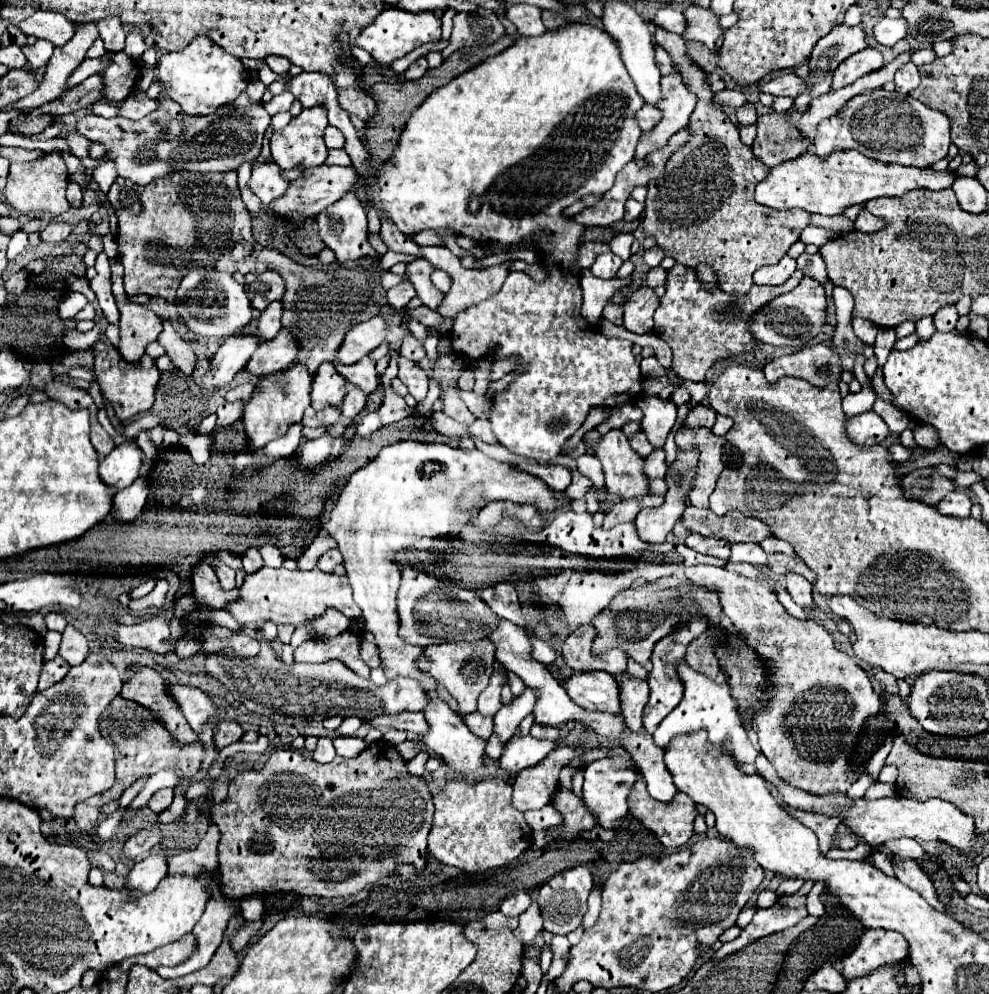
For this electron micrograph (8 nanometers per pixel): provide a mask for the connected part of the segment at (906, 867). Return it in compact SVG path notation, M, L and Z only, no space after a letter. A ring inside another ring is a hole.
M893 856L893 870L895 870L895 876L905 886L909 886L911 890L919 892L927 900L927 904L931 904L935 910L941 910L941 912L947 912L949 910L949 906L945 906L945 904L939 902L929 876L919 868L917 860L903 858L903 856Z

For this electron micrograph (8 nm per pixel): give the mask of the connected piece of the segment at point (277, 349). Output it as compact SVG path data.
M281 328L281 332L269 340L263 342L251 360L247 362L247 370L255 376L269 376L281 370L287 370L291 364L295 364L295 356L299 356L299 342L287 328Z

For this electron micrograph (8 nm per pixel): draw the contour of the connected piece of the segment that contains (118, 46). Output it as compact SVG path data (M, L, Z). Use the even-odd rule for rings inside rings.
M119 16L113 18L103 18L95 22L99 28L99 38L105 42L107 52L121 52L125 46L125 26L121 24Z

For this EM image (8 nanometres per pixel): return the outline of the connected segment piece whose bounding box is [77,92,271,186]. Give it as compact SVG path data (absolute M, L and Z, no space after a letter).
M243 92L235 104L227 104L211 116L187 116L169 96L159 96L157 100L159 108L141 120L85 114L77 122L77 132L91 142L103 142L107 148L105 154L117 166L117 174L141 186L171 172L207 174L239 170L243 162L253 162L261 154L271 116L263 104L253 102L247 92Z

